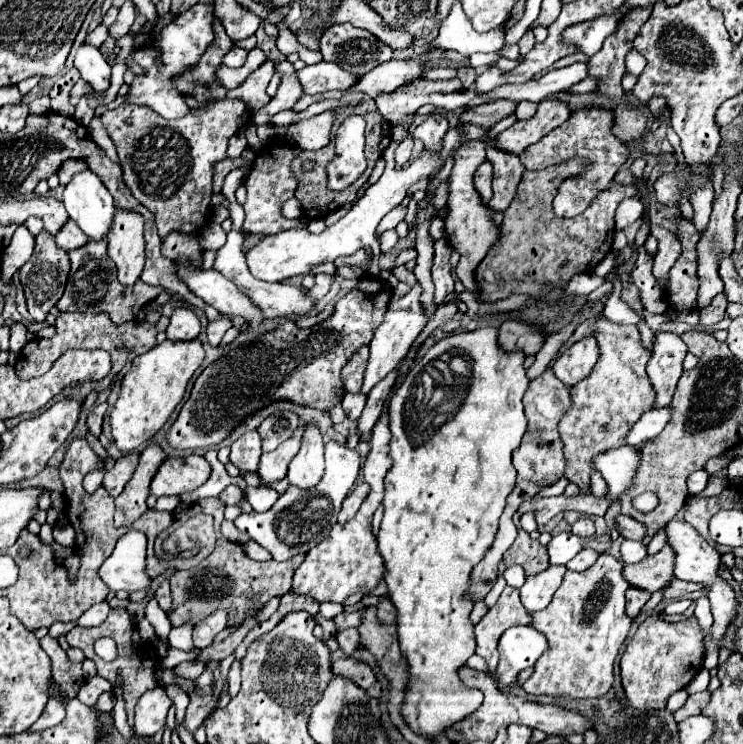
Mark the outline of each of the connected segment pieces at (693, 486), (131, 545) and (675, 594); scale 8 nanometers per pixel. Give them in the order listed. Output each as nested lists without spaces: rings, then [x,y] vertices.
[[[694,472],[687,479],[687,487],[690,495],[700,494],[708,485],[709,475],[707,472]]]
[[[129,531],[127,537],[117,541],[113,555],[99,567],[99,577],[109,589],[125,589],[129,593],[149,589],[151,578],[145,571],[145,545],[147,537],[143,531]]]
[[[673,579],[673,581],[671,581],[671,587],[665,591],[665,597],[667,597],[667,599],[681,599],[683,595],[693,593],[693,591],[697,591],[697,589],[703,589],[701,583],[687,583],[687,581]]]

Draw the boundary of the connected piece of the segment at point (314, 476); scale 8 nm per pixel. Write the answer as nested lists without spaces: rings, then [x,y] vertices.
[[[307,425],[305,435],[303,435],[303,445],[301,451],[293,457],[289,463],[289,473],[287,479],[291,485],[299,489],[313,489],[325,471],[323,463],[323,441],[317,425]]]

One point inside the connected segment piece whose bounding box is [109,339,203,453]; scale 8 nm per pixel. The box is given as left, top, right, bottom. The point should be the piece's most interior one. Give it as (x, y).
(156, 382)

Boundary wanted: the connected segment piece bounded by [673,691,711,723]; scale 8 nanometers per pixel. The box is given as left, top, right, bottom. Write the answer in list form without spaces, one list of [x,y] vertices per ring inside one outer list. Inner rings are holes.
[[[701,691],[701,693],[689,695],[689,699],[685,701],[685,705],[673,713],[675,721],[681,723],[683,719],[687,719],[687,717],[691,717],[691,715],[699,715],[701,709],[703,709],[703,705],[707,705],[707,699],[709,699],[709,697],[711,697],[709,691]]]

